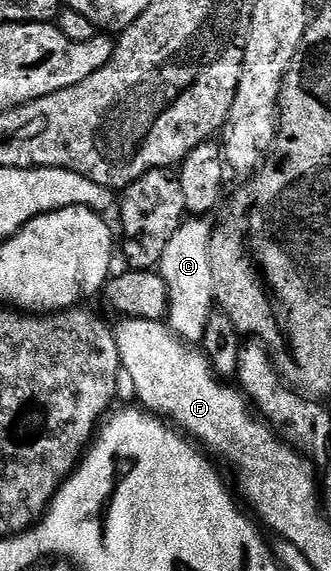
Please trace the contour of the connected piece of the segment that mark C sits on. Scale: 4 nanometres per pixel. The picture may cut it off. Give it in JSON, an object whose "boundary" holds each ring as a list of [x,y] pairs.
{"boundary":[[[194,216],[182,221],[181,226],[171,235],[159,266],[160,275],[167,283],[169,292],[167,324],[185,343],[201,342],[207,319],[215,311],[211,271],[211,239],[214,226],[208,225],[207,221],[204,216]]]}

